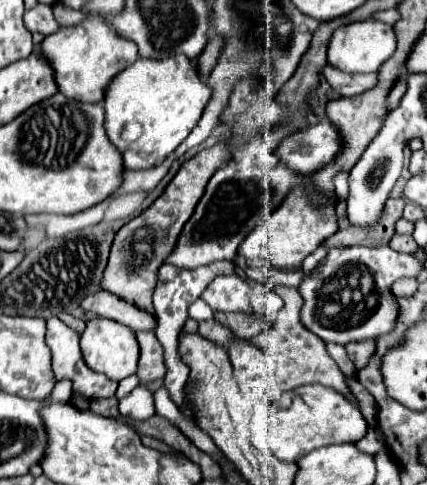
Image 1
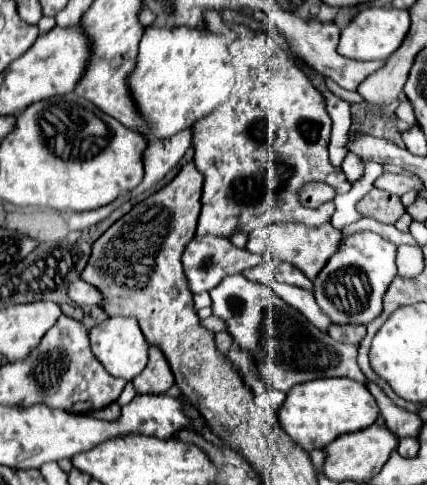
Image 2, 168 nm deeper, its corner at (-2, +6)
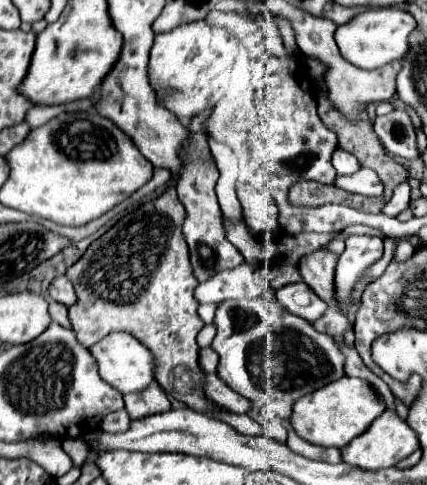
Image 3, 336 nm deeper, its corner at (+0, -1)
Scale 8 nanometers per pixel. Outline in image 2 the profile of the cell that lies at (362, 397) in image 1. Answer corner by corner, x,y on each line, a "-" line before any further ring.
242,274
224,278
210,290
212,312
228,324
228,332
234,344
248,350
260,368
260,376
268,386
288,392
292,386
330,376
344,376
368,386
366,376
356,364
358,348
352,344
340,344
316,326
304,320
300,312
284,304
270,288
248,280

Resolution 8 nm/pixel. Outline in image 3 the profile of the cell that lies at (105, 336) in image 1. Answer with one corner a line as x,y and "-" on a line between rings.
120,331
120,333
112,333
112,335
104,337
102,341
98,341
96,345
90,347
90,353
98,361
100,377
108,385
114,385
122,395
140,393
154,381
154,355
130,333

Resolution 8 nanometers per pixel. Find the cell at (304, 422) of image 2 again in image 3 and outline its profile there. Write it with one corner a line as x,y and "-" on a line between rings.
344,375
342,379
314,391
314,393
300,397
294,403
290,421
292,421
294,431
302,439
306,439
314,445
342,449
354,437
362,435
372,425
372,421
384,413
384,409
386,409
384,401
378,397
378,393
372,389
372,385
368,381

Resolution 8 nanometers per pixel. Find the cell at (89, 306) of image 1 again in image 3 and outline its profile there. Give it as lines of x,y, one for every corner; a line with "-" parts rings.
60,275
58,279
54,279
54,283
50,283
48,295
50,295
54,301
66,305
66,307
70,307
72,303
76,303
74,287
72,287
72,283
70,283
64,275

